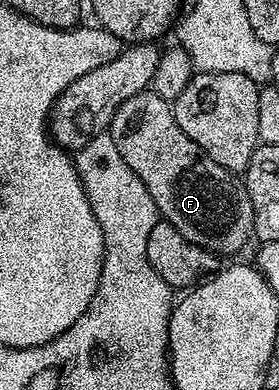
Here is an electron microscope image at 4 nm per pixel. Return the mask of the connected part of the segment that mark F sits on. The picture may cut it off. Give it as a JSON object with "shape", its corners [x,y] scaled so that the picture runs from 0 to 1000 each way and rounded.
{"shape":[[[545,233],[470,244],[470,254],[455,254],[455,264],[441,264],[412,285],[384,338],[412,367],[412,387],[441,397],[441,418],[455,418],[455,428],[470,428],[470,438],[484,438],[498,459],[513,459],[513,479],[527,479],[527,500],[556,510],[566,549],[599,572],[613,572],[613,582],[627,582],[627,592],[642,592],[656,613],[767,654],[849,649],[889,623],[892,608],[900,618],[910,605],[907,533],[875,462],[814,428],[771,418],[771,408],[738,397],[674,351],[656,326],[642,326],[609,262]]]}

